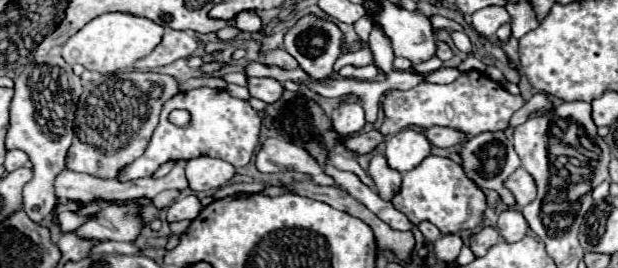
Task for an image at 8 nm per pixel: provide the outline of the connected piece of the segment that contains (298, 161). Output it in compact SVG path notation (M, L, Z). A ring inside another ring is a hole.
M267 138L257 156L255 166L259 172L281 172L281 170L297 170L303 174L309 174L315 184L329 184L335 186L335 182L321 172L321 166L307 154L307 150L279 140L279 138Z

